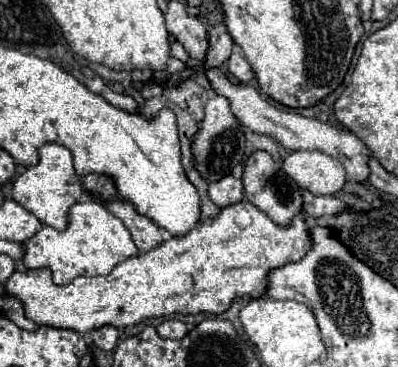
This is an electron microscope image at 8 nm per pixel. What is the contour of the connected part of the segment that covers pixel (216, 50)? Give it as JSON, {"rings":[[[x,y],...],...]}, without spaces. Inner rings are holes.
{"rings":[[[216,24],[210,34],[208,34],[208,50],[206,50],[206,60],[202,60],[202,68],[218,68],[222,62],[226,62],[232,54],[232,40],[230,34],[226,32],[224,24]]]}

